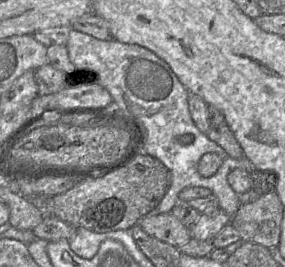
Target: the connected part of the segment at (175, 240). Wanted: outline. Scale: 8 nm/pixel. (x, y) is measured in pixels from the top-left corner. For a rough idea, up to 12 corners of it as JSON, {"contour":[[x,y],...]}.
{"contour":[[171,212],[145,215],[138,225],[175,247],[191,239]]}

